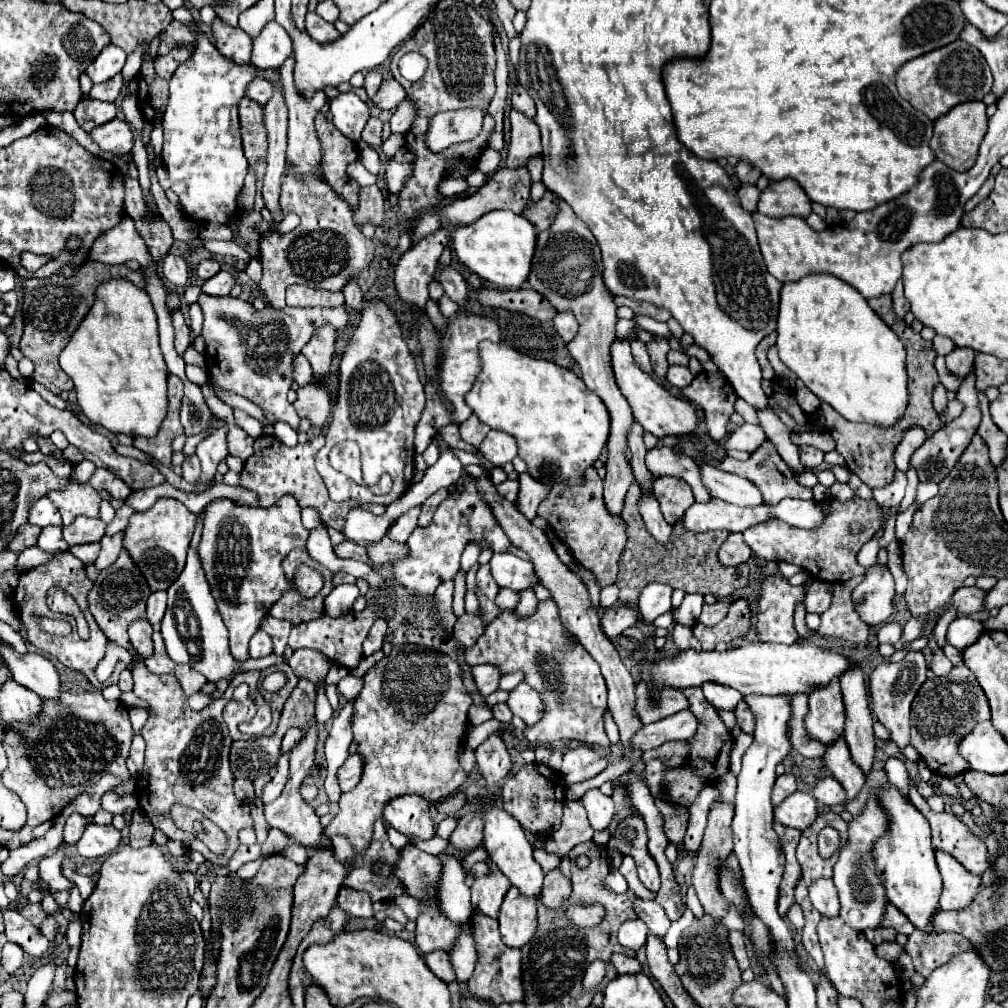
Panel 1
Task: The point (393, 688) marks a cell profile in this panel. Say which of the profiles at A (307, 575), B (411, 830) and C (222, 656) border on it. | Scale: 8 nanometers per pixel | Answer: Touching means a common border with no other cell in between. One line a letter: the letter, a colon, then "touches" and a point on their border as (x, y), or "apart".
A: apart
B: touches (403, 794)
C: apart

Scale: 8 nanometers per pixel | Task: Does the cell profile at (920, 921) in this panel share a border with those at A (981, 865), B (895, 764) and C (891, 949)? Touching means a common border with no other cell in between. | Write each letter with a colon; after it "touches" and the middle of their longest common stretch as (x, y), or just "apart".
A: touches (925, 818)
B: touches (897, 787)
C: apart

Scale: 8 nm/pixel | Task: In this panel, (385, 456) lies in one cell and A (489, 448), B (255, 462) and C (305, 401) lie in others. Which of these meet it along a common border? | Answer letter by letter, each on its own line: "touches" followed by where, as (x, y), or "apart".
A: apart
B: touches (321, 474)
C: touches (328, 417)

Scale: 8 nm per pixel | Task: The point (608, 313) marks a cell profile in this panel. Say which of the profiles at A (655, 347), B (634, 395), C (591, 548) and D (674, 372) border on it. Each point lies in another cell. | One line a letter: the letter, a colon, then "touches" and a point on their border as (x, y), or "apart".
A: apart
B: touches (616, 382)
C: touches (605, 501)
D: apart

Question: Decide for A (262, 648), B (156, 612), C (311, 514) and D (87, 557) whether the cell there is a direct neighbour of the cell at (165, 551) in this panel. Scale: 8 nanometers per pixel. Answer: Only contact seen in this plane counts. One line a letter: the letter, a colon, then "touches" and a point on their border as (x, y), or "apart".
A: apart
B: touches (158, 590)
C: apart
D: apart

